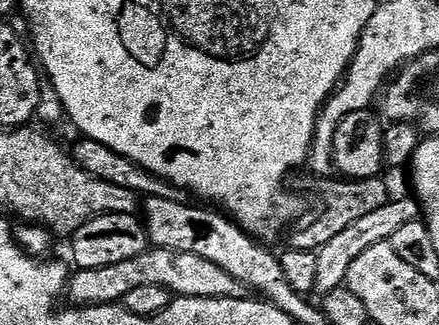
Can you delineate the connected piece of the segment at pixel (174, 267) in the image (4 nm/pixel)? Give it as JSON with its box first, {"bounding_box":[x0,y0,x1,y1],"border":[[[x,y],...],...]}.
{"bounding_box":[65,247,248,307],"border":[[[149,247],[134,259],[113,263],[113,267],[89,267],[78,270],[70,278],[65,290],[71,296],[70,304],[75,307],[84,305],[114,305],[121,303],[129,291],[136,287],[165,287],[175,297],[196,297],[197,299],[241,299],[248,296],[247,286],[242,285],[233,275],[228,275],[217,263],[189,255],[189,251],[165,251]]]}

